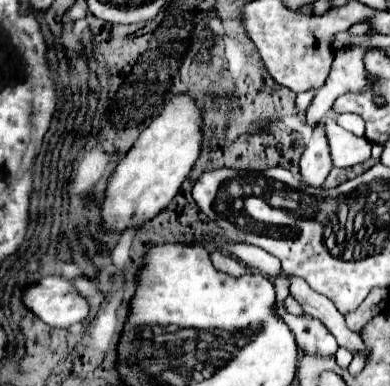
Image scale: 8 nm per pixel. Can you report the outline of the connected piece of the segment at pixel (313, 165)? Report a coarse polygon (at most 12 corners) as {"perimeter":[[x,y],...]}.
{"perimeter":[[323,122],[301,156],[301,180],[321,186],[331,164]]}

